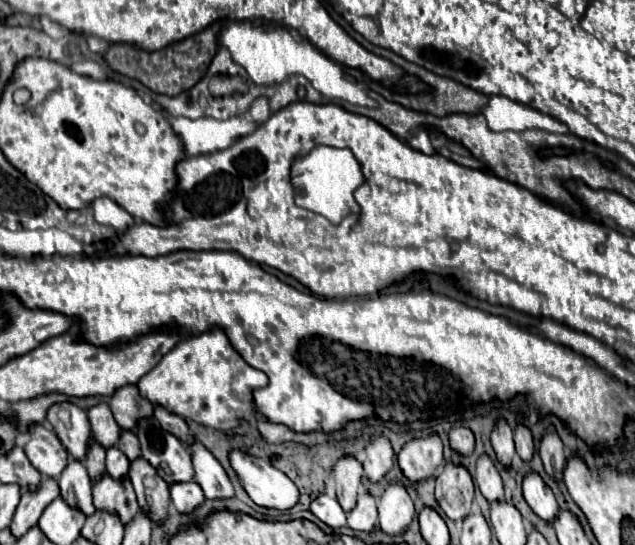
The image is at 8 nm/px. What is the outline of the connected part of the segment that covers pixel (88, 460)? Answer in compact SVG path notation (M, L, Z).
M91 440L89 448L87 448L87 456L83 462L87 466L91 480L99 480L105 474L105 448L97 440Z

